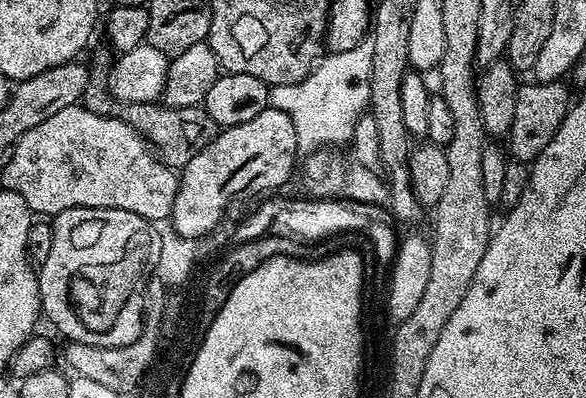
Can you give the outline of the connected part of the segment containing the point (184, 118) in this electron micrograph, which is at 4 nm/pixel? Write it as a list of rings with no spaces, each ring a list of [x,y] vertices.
[[[163,102],[120,104],[118,115],[137,134],[148,141],[152,146],[153,153],[173,170],[183,169],[184,164],[190,162],[190,158],[194,158],[194,154],[202,151],[216,137],[218,131],[215,122],[210,119],[202,106],[171,108],[170,105]]]

